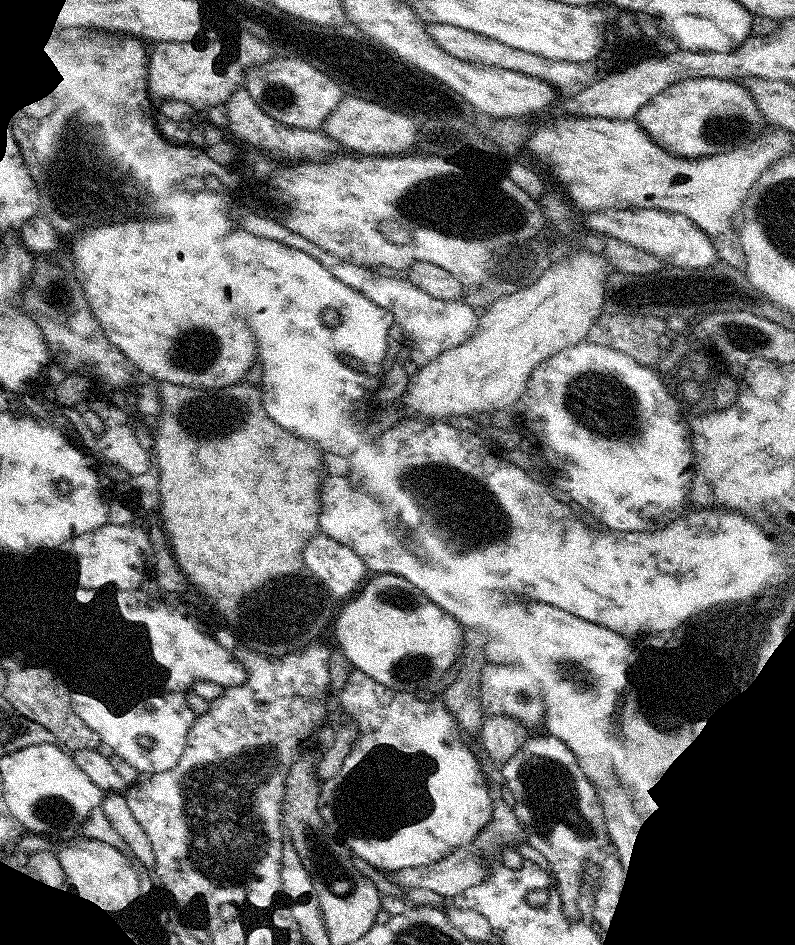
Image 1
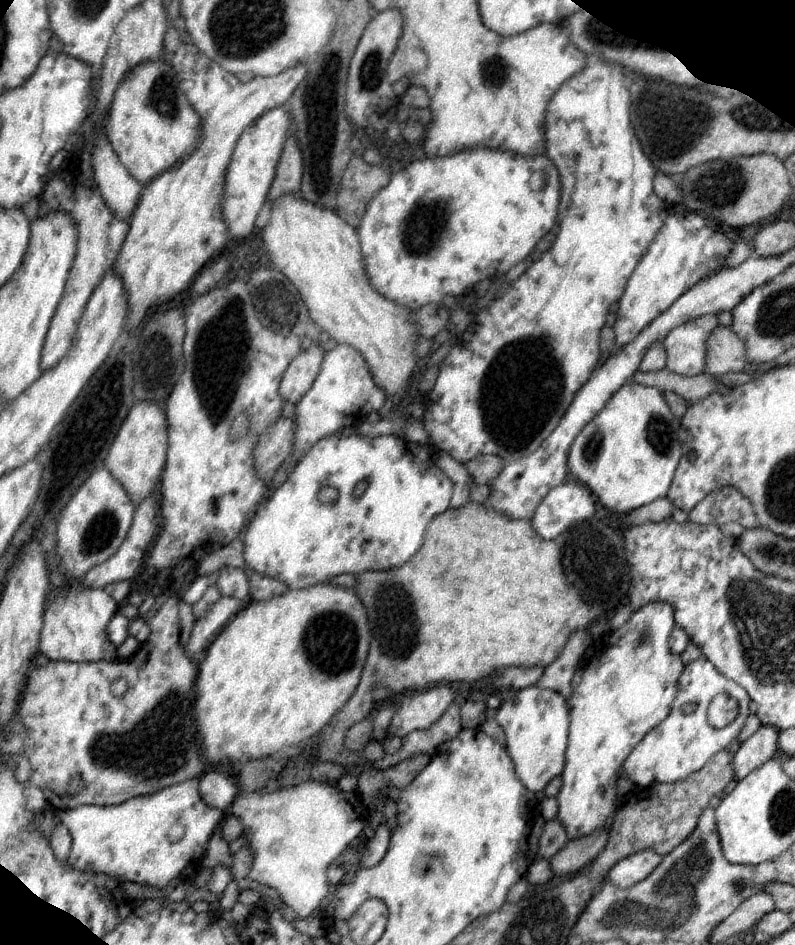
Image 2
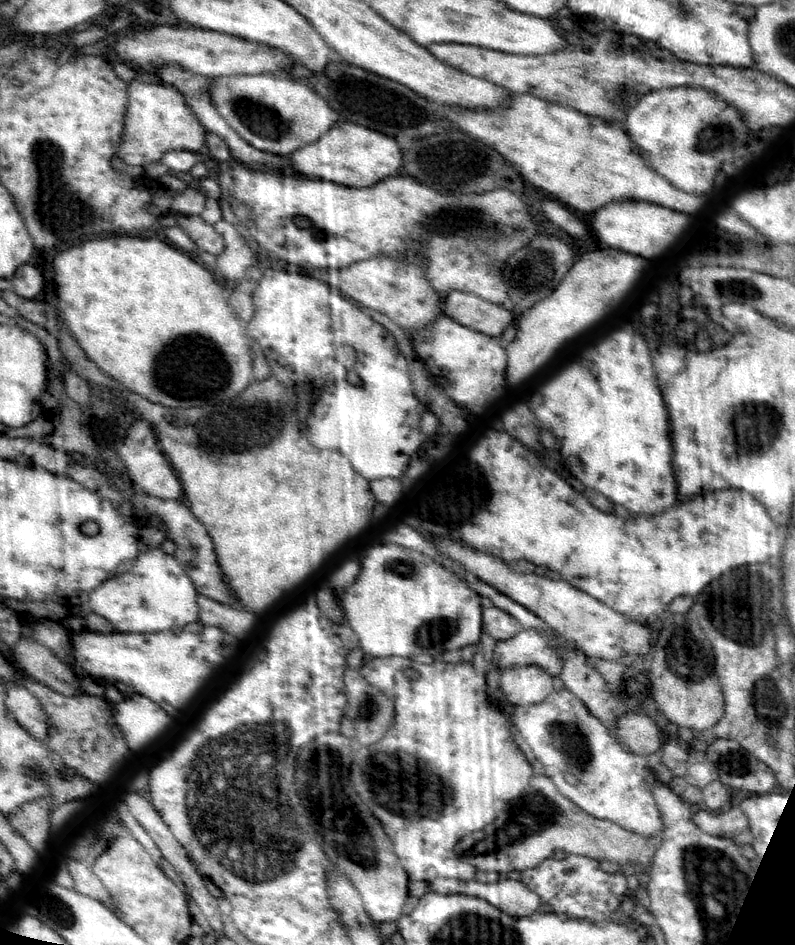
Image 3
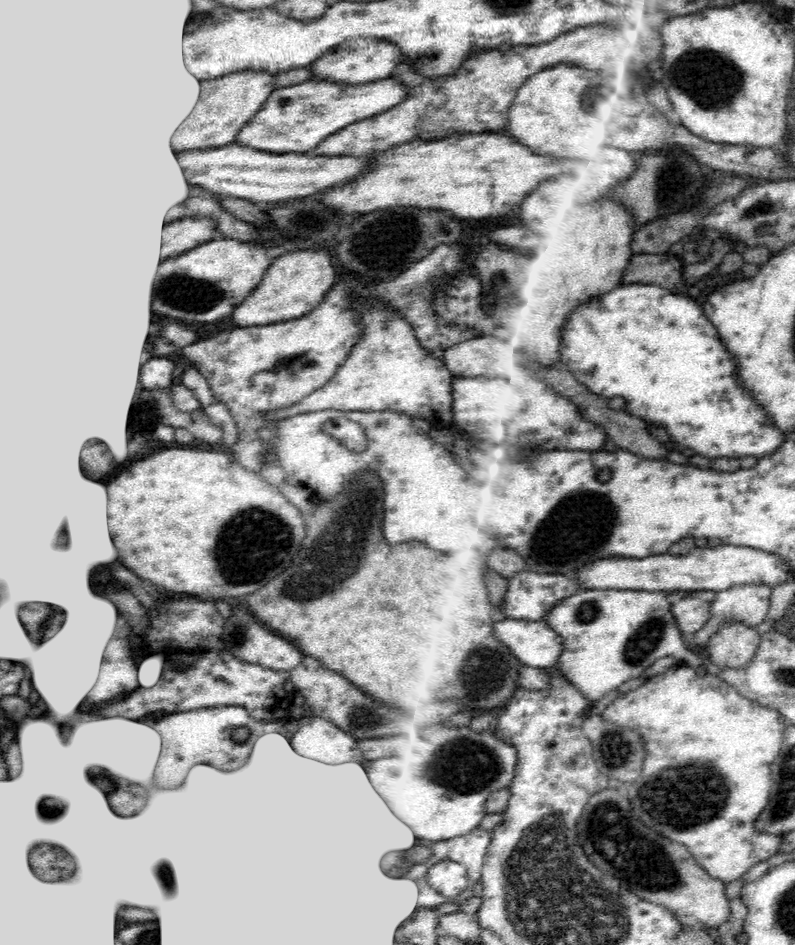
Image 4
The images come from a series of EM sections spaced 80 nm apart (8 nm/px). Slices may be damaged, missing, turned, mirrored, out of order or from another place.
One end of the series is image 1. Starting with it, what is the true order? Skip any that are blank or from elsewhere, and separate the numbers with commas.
1, 2, 3, 4

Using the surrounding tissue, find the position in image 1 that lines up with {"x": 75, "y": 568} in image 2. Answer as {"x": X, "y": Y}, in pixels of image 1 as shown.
{"x": 239, "y": 72}

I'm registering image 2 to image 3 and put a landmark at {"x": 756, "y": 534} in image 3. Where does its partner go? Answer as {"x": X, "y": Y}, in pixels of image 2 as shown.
{"x": 599, "y": 99}

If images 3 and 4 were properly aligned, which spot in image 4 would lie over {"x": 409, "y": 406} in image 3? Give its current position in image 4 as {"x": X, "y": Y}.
{"x": 454, "y": 473}

